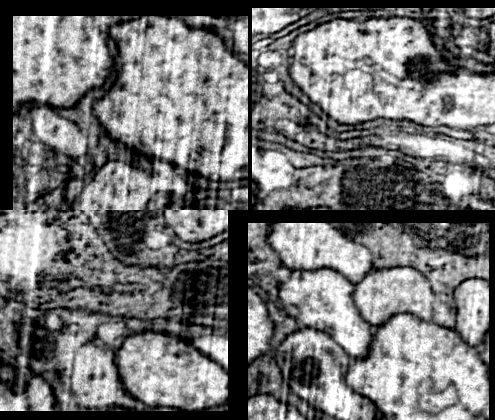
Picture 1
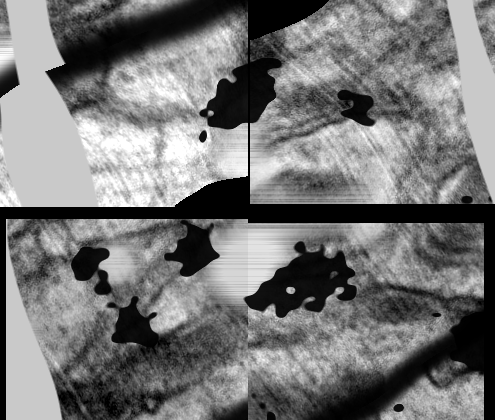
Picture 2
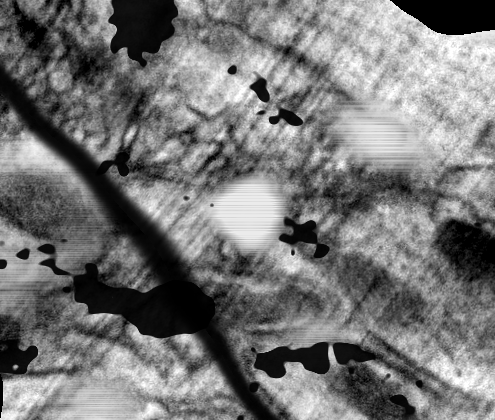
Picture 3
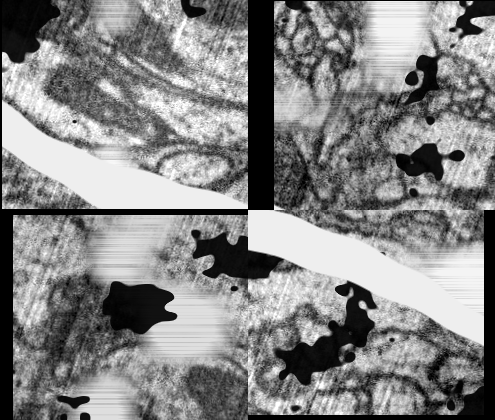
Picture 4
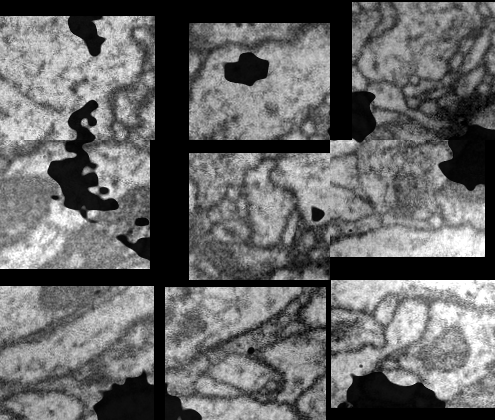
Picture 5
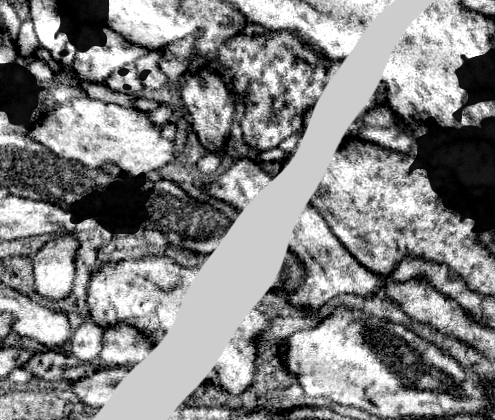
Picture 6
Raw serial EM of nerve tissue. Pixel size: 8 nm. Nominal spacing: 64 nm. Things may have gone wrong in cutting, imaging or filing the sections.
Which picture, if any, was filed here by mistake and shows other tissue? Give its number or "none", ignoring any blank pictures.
1

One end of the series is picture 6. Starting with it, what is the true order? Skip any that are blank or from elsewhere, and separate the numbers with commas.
6, 2, 3, 4, 5

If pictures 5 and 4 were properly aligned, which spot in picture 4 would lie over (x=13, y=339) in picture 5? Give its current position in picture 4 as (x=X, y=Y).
(x=231, y=101)

